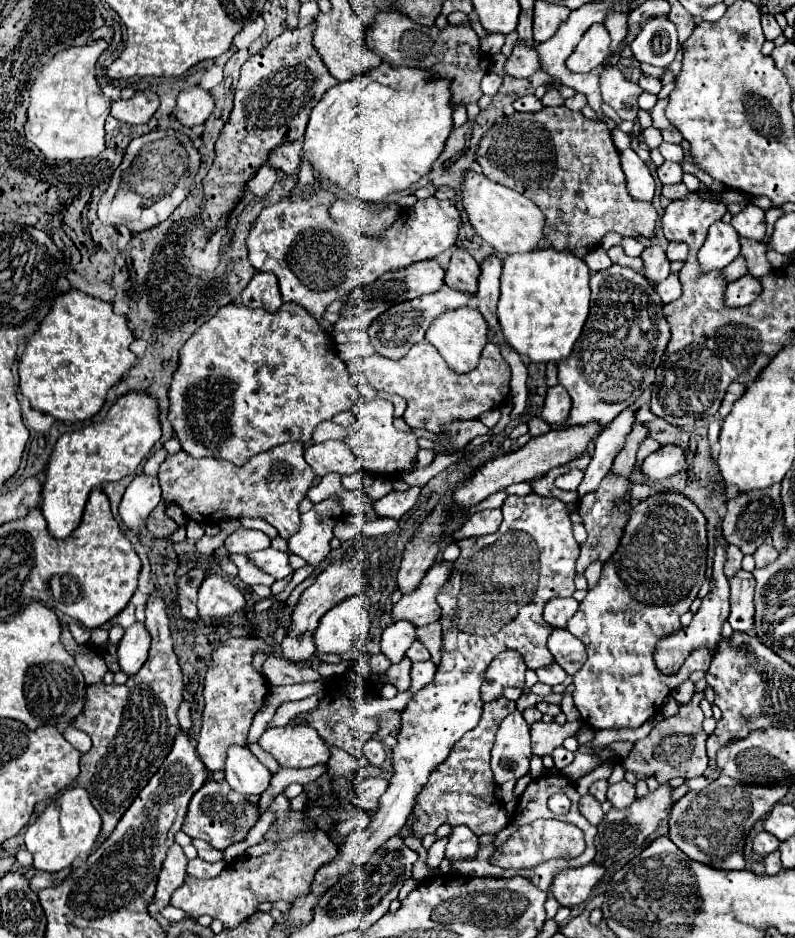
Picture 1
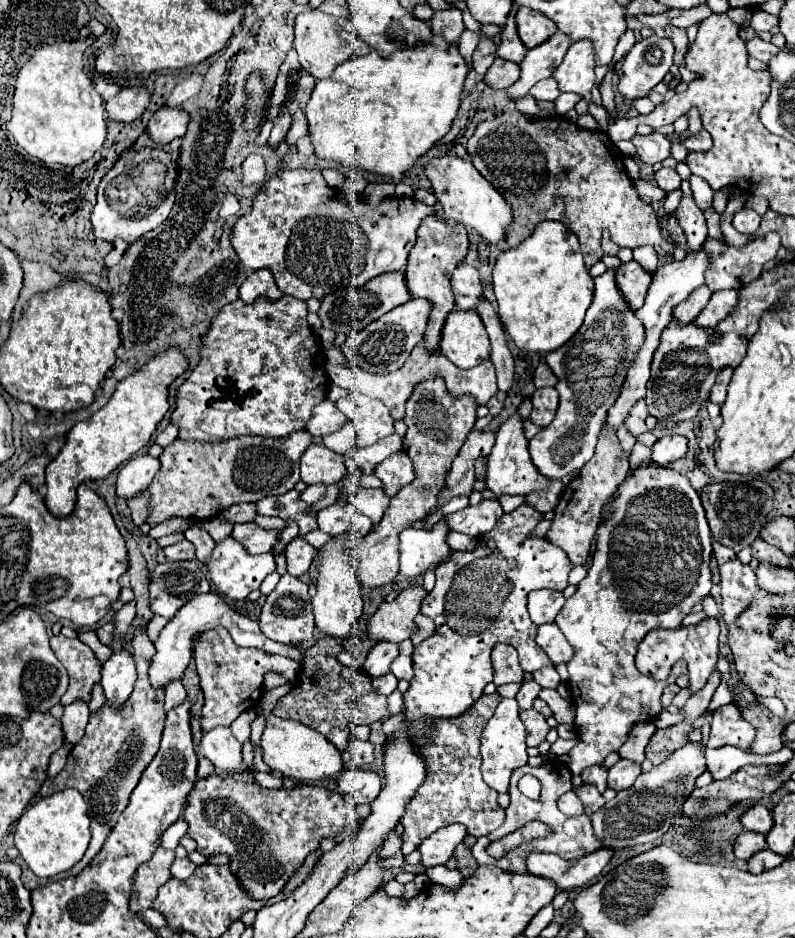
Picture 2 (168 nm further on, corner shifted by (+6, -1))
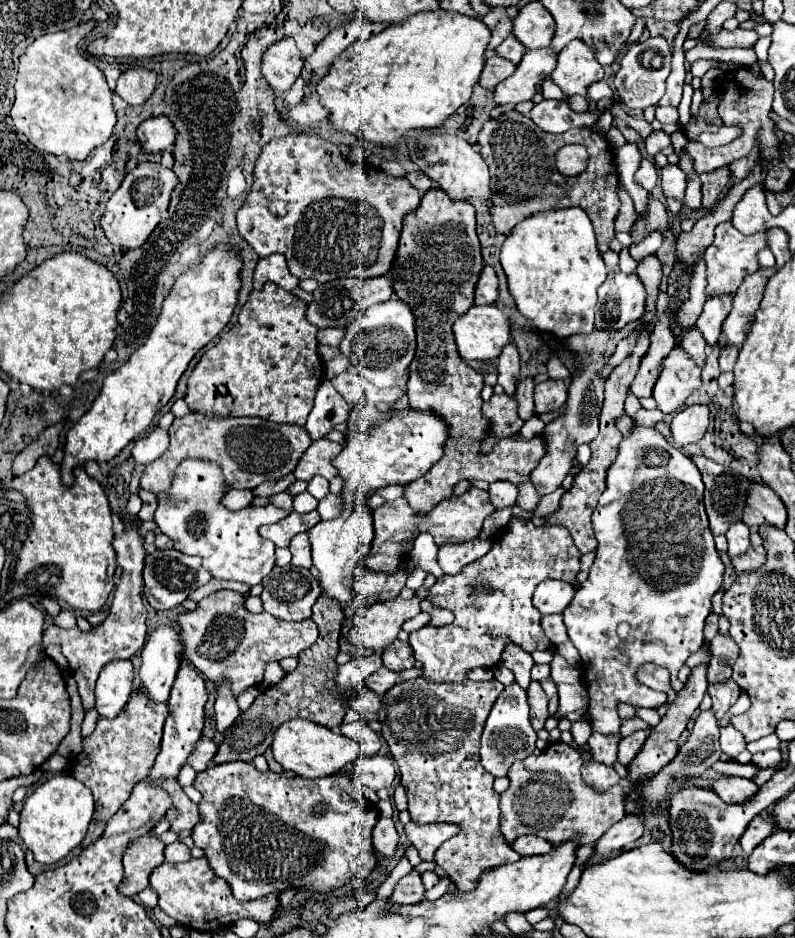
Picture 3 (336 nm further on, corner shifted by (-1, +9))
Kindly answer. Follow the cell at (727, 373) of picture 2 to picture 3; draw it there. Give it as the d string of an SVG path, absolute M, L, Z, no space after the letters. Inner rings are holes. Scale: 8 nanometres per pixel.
M725 347L725 349L721 349L721 355L719 355L719 369L721 369L721 373L733 371L735 361L737 361L737 353L739 353L737 347Z

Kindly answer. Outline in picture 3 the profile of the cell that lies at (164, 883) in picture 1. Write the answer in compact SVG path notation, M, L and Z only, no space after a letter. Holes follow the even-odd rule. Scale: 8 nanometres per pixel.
M155 835L139 837L123 855L125 879L119 885L123 895L135 897L149 885L149 877L155 865L165 863L165 843Z

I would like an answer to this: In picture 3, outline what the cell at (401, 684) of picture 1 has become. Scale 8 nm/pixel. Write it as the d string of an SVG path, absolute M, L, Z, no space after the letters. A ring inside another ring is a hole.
M381 667L377 673L373 673L369 679L367 679L367 687L371 691L375 691L377 695L383 695L387 689L391 689L395 683L399 681L399 675L397 673L389 673L389 669Z

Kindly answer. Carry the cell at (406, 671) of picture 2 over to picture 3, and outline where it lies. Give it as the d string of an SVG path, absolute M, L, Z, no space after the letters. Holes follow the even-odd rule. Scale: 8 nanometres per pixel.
M393 641L385 651L383 651L383 665L395 673L403 669L411 669L415 663L413 649L409 643L403 641Z

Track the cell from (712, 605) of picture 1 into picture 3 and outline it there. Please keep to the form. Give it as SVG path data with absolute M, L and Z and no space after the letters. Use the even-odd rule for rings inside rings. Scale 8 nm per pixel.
M701 663L699 667L695 667L695 669L691 671L691 675L689 675L687 683L685 683L685 687L677 693L677 699L671 703L671 707L669 707L669 711L663 715L661 723L651 731L651 735L647 737L647 741L645 741L641 753L639 753L639 755L633 759L633 763L627 767L631 781L635 781L635 779L639 779L639 777L651 777L653 773L657 773L661 767L665 767L665 765L677 755L677 741L679 741L681 733L685 731L685 727L687 727L687 723L689 723L693 711L697 711L697 707L699 707L699 703L701 703L701 699L703 699L703 695L705 695L705 691L707 691L707 667L709 667L707 663Z

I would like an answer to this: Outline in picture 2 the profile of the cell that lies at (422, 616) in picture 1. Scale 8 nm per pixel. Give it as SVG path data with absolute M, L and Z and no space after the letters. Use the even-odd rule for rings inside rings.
M410 587L402 591L392 603L380 603L378 611L370 617L366 635L370 641L400 643L416 633L414 617L420 613L420 603L426 597L422 587Z

